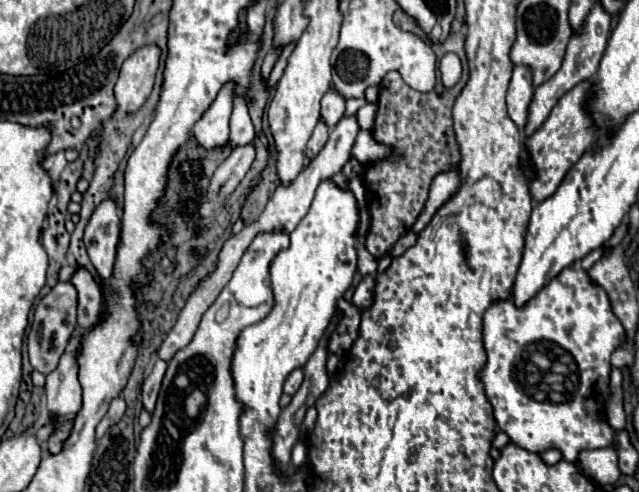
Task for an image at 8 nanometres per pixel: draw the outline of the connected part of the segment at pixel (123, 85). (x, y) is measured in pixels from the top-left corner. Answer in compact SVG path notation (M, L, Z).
M143 46L125 60L119 80L115 84L117 106L123 112L133 114L145 104L153 90L157 66L159 66L157 46Z

